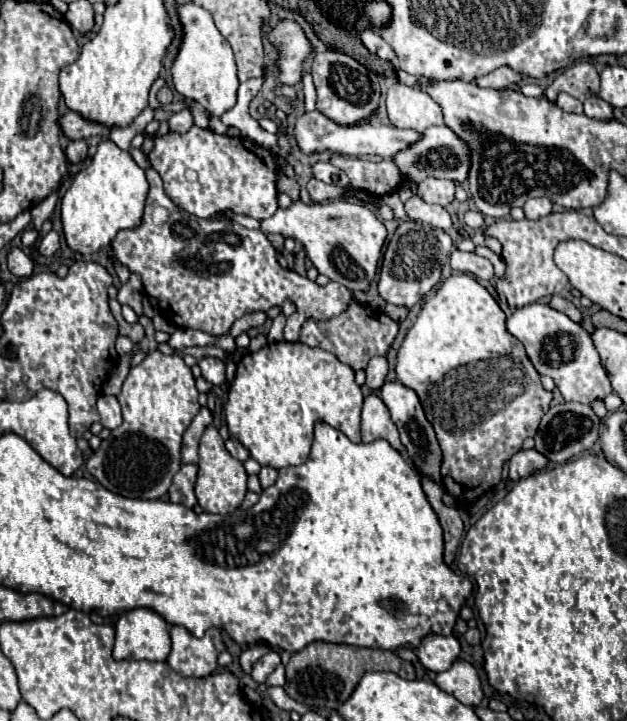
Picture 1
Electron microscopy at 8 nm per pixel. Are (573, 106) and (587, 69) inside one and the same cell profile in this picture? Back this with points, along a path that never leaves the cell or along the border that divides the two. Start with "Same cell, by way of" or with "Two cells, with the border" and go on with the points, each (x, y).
Two cells, with the border (555, 102), (556, 98), (562, 92), (569, 93), (569, 95), (576, 97), (577, 99), (579, 99), (579, 101), (584, 102)

